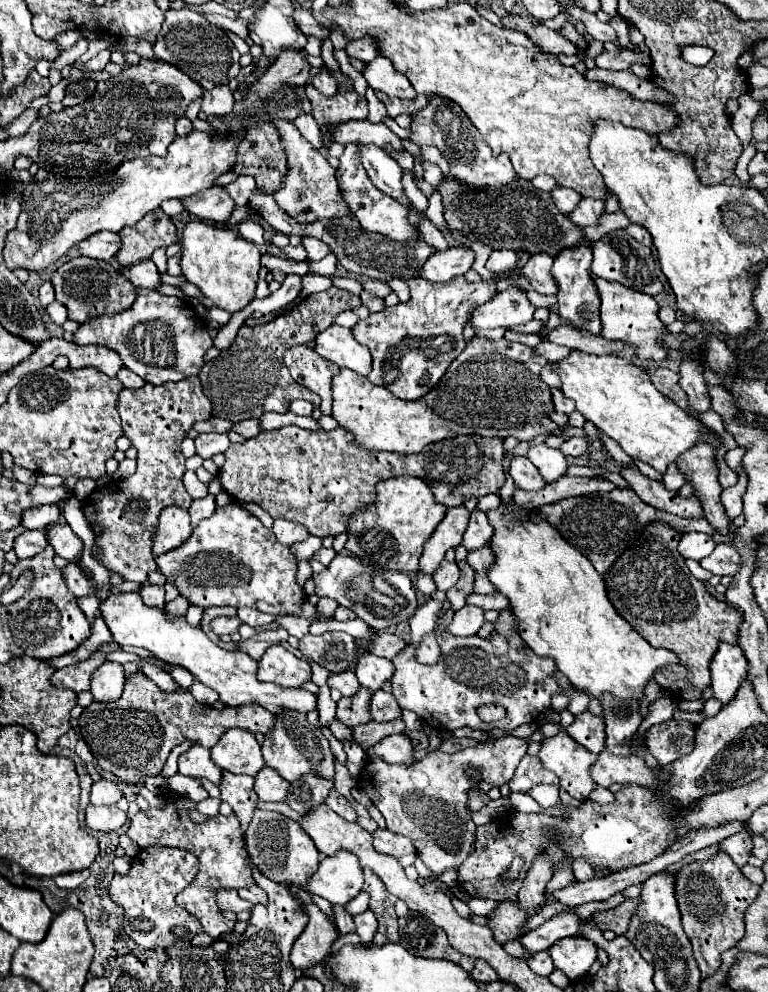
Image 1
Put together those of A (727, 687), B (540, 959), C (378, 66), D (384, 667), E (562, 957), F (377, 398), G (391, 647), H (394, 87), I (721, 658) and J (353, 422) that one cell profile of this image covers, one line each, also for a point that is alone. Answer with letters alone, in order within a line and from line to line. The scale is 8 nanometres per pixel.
A I
B
C H
D
E
F J
G

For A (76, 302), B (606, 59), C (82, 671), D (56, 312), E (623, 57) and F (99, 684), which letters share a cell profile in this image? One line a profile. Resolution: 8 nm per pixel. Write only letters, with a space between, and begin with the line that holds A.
A
B E
C
D
F

